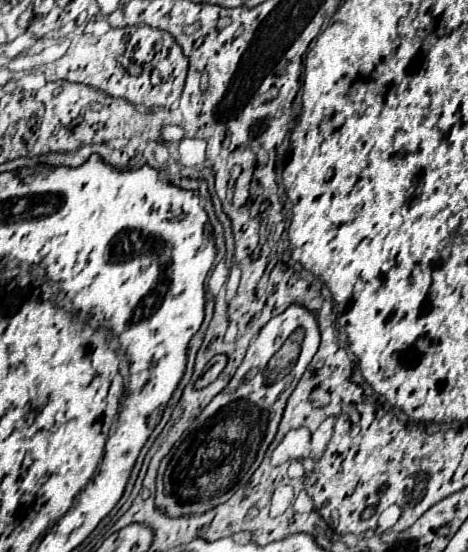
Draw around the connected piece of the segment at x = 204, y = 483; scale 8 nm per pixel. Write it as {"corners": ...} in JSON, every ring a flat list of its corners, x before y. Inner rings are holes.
{"corners":[[289,306,283,314,271,318,261,328,229,384,203,408,203,412,191,422,189,430,183,432,171,452,161,460,155,482,155,506,159,510,173,518,203,514,213,510,219,504,219,498,237,486,245,474,249,482,277,434,285,402,315,356,319,340,321,336,315,316,301,306],[297,328,303,328,305,336,295,368,281,382,265,386,263,370,267,362]]}

